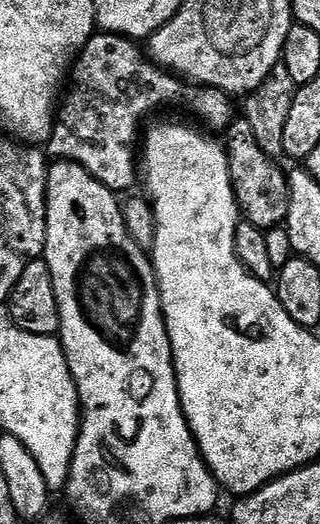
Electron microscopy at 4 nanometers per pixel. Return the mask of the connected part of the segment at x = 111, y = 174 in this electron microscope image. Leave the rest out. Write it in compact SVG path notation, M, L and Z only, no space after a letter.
M105 31L95 32L88 39L74 60L68 88L61 98L54 129L46 144L49 158L76 162L115 191L134 185L136 165L130 162L130 156L136 153L138 124L142 117L165 105L176 104L187 88L183 78L151 63L143 46L141 49L138 45L141 44L137 40Z

